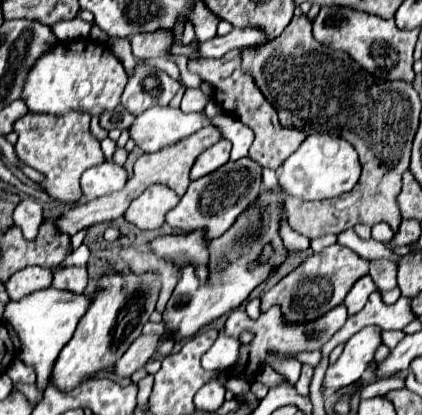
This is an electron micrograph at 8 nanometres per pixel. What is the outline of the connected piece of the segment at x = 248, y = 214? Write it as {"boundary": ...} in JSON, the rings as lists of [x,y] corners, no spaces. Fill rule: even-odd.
{"boundary":[[[282,187],[268,191],[262,189],[260,195],[254,199],[254,203],[248,205],[248,209],[244,209],[238,219],[234,221],[234,225],[220,235],[218,239],[212,239],[212,243],[208,243],[208,281],[202,283],[196,277],[196,269],[192,265],[186,265],[182,269],[182,279],[178,281],[168,307],[164,311],[164,323],[168,327],[168,333],[174,335],[176,341],[192,337],[198,329],[202,329],[204,325],[212,323],[214,319],[218,319],[224,313],[230,313],[234,309],[238,309],[248,295],[268,279],[268,275],[272,273],[272,269],[278,269],[288,251],[282,245],[280,239],[280,219],[282,219],[282,211],[284,211],[284,201],[286,201],[286,193]],[[270,243],[272,245],[272,255],[266,261],[260,261],[262,249],[264,245]]]}

